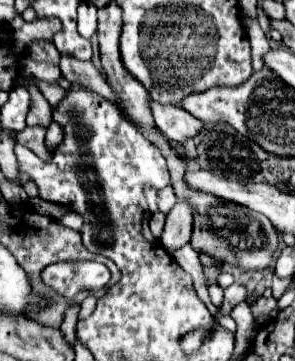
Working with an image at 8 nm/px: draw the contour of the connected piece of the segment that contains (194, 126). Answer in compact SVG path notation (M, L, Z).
M150 100L150 110L152 110L156 126L170 140L184 142L186 138L194 136L202 128L202 122L198 118L190 116L186 110L182 110L178 106L160 104L160 102Z

